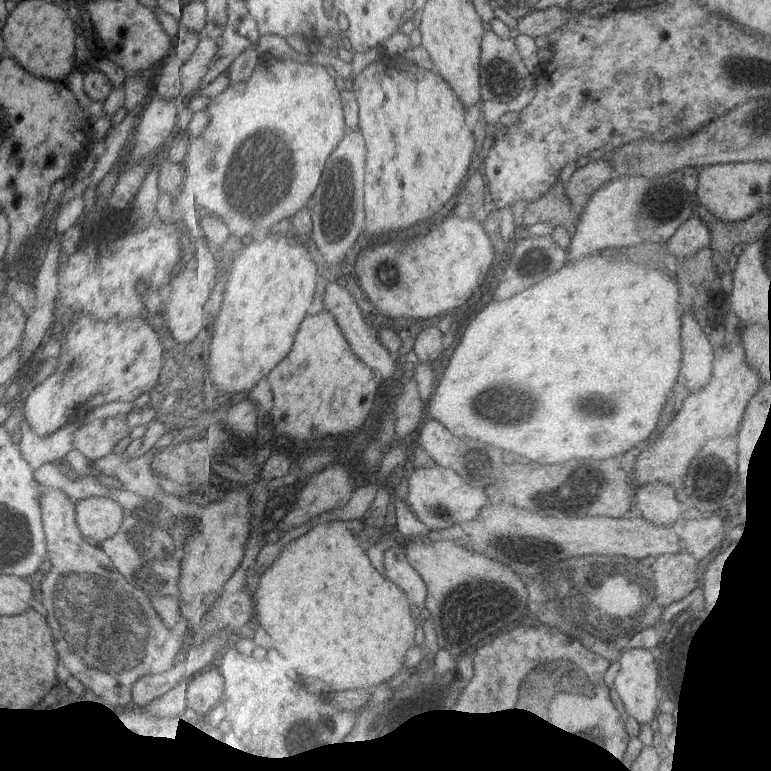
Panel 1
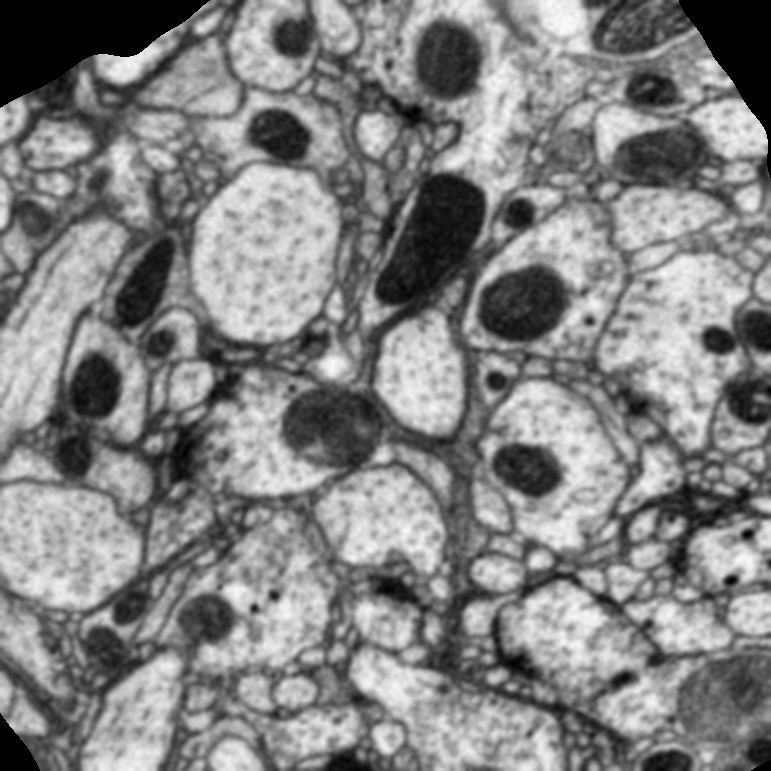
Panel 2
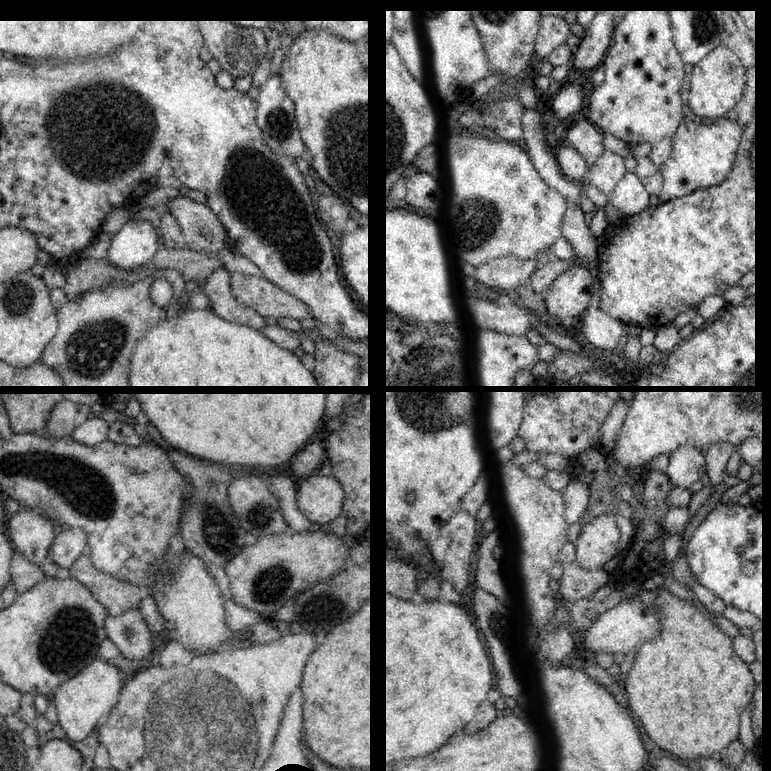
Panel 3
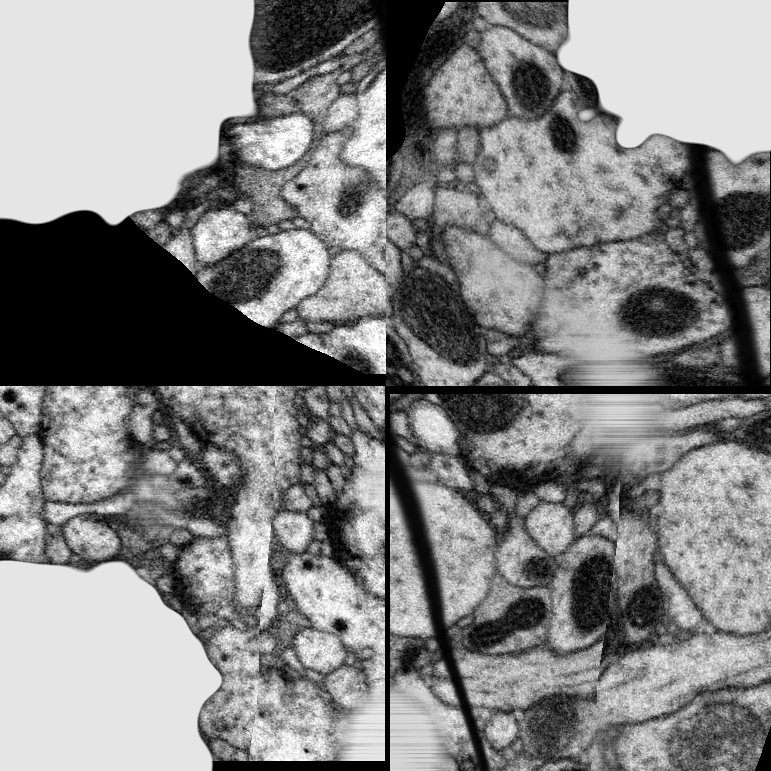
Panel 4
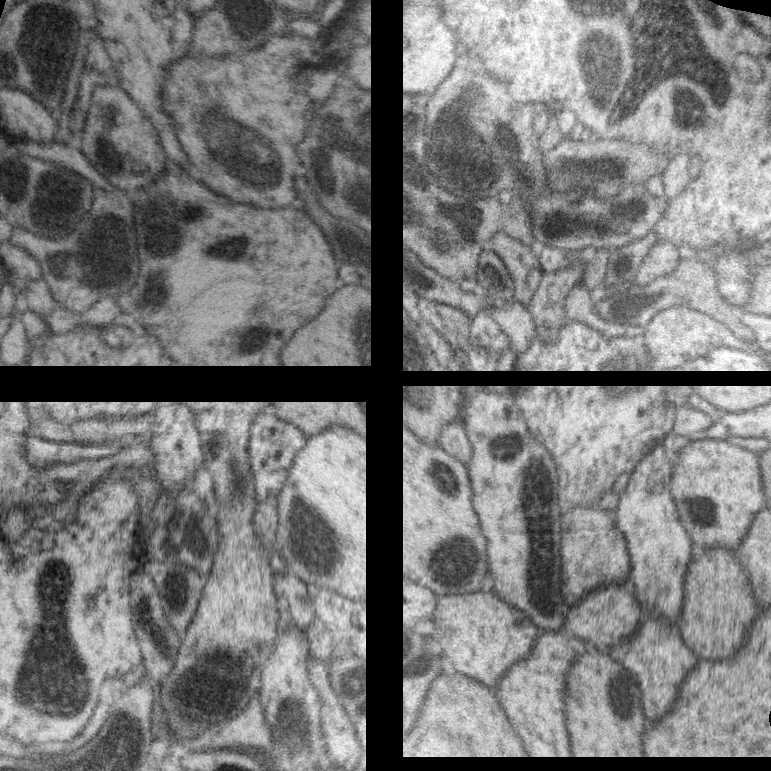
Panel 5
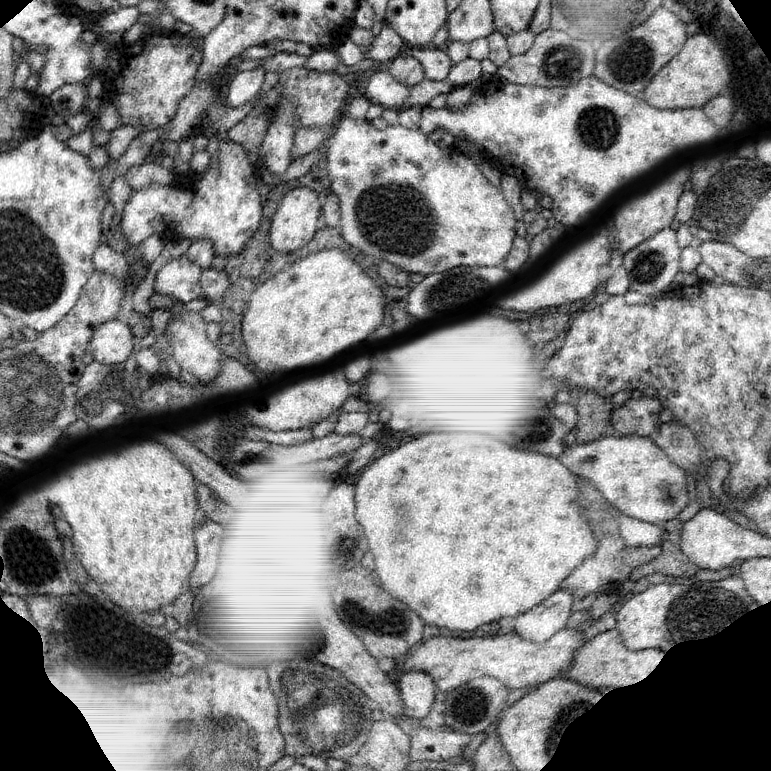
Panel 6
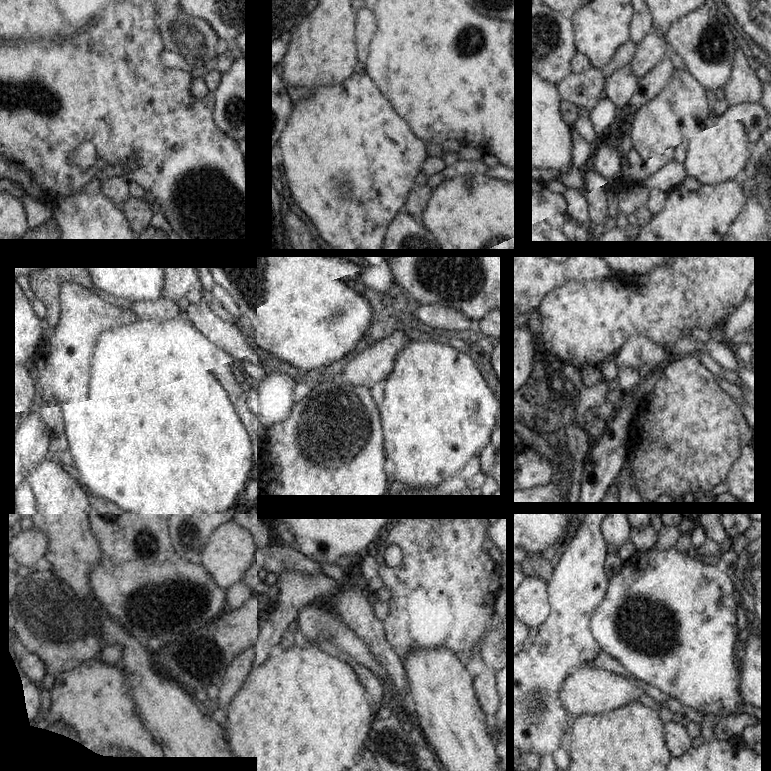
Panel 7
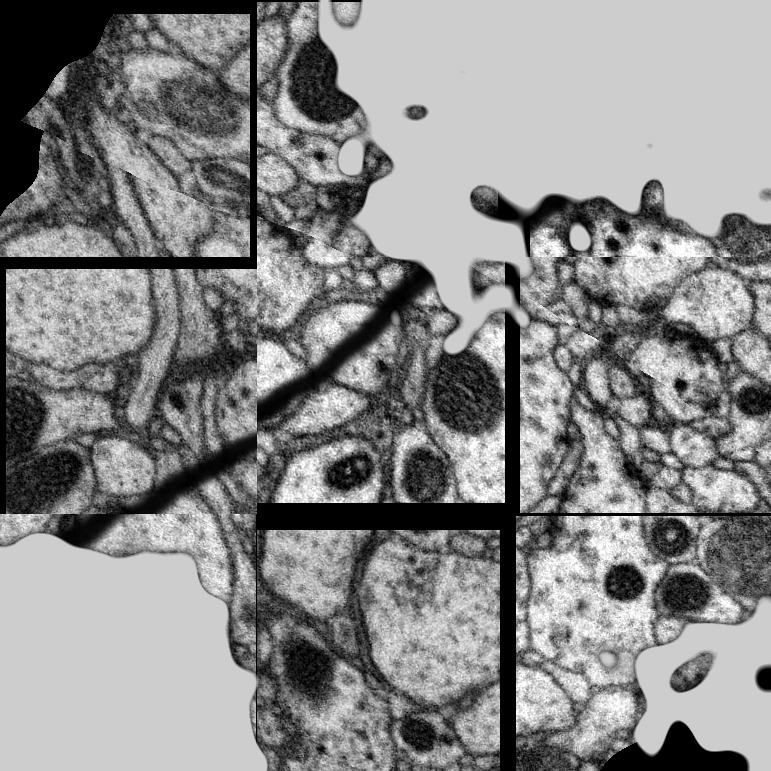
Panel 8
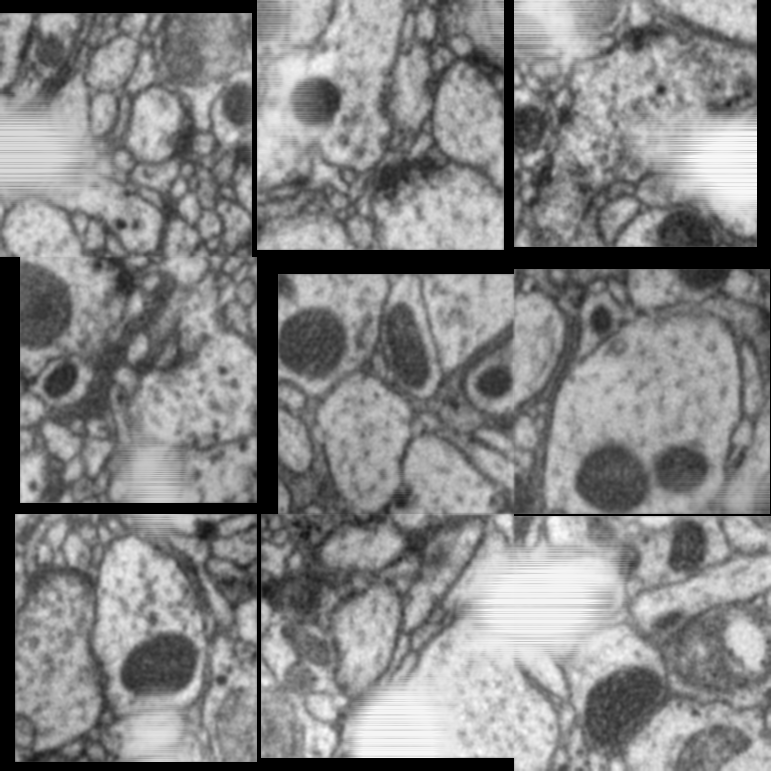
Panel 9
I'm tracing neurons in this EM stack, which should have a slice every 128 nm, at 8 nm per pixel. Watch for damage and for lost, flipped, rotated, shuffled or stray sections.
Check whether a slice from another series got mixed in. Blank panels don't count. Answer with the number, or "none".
5

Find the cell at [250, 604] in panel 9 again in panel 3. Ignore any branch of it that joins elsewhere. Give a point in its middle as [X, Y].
[597, 545]

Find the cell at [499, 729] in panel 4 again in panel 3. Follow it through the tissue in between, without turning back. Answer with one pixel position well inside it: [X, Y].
[66, 547]

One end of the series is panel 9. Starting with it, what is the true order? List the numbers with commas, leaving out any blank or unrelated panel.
9, 1, 6, 8, 7, 4, 2, 3

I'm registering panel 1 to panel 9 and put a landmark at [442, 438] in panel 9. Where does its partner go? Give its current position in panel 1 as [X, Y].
[340, 316]

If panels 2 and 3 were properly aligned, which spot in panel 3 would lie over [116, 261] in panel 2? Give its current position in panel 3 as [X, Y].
[171, 522]

